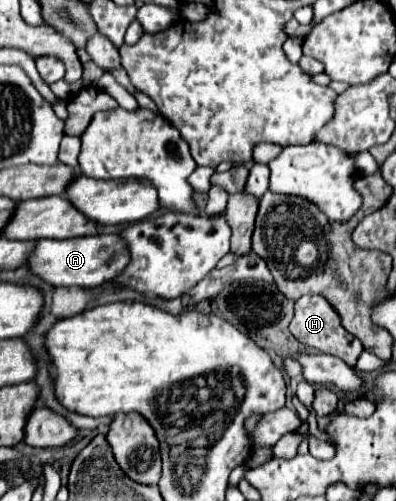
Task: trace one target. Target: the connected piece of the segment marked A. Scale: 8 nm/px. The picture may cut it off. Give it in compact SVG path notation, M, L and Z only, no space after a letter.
M94 235L74 239L40 239L30 253L28 269L54 287L98 287L114 279L128 265L128 251L118 235Z

